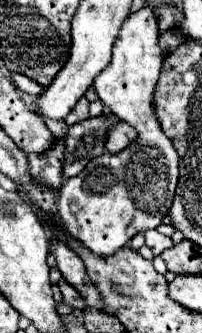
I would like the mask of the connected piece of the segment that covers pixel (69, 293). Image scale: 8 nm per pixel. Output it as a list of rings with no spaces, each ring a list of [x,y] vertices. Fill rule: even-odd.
[[[60,279],[60,281],[58,281],[58,287],[60,287],[60,291],[62,291],[62,295],[64,295],[64,301],[66,301],[68,305],[72,305],[72,307],[76,307],[76,309],[84,309],[86,299],[84,299],[68,281]]]

